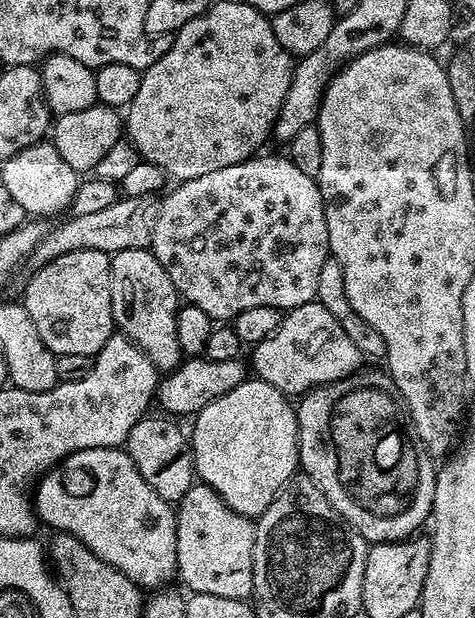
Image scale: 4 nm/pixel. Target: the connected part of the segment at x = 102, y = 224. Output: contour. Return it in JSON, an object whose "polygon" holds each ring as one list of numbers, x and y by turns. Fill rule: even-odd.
{"polygon":[[152,196,131,198,125,197,111,207,106,207,88,215,68,216,61,226,50,228,49,234,35,247,31,261,40,267,51,263,59,255,71,251,103,251,110,255,128,249,149,249,153,244,153,232,157,222,158,202]]}

